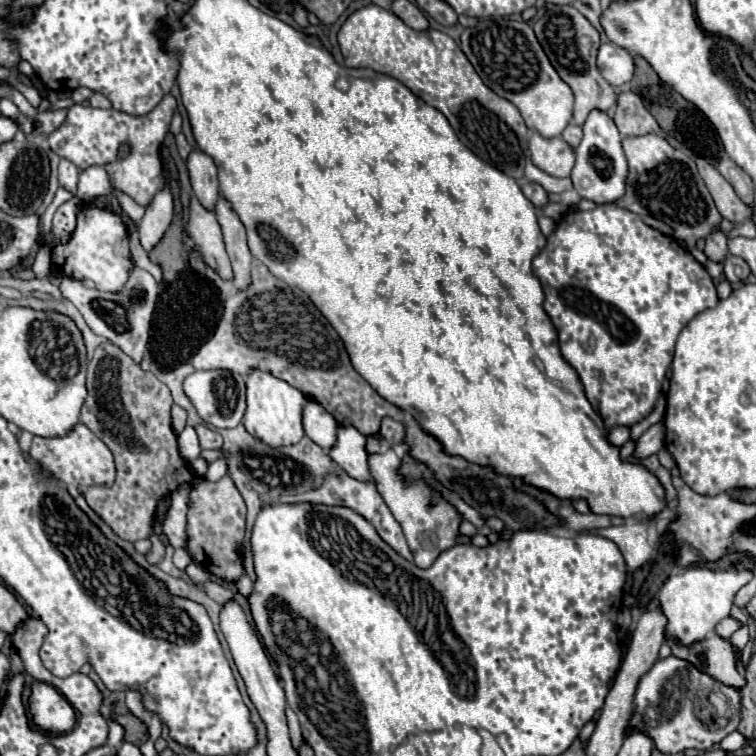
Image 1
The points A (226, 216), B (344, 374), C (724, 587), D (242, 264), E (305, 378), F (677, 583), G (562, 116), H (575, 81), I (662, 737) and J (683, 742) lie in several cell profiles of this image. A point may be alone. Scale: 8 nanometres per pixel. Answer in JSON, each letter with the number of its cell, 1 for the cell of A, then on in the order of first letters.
{"A":1,"B":2,"C":3,"D":1,"E":2,"F":3,"G":4,"H":5,"I":6,"J":6}

